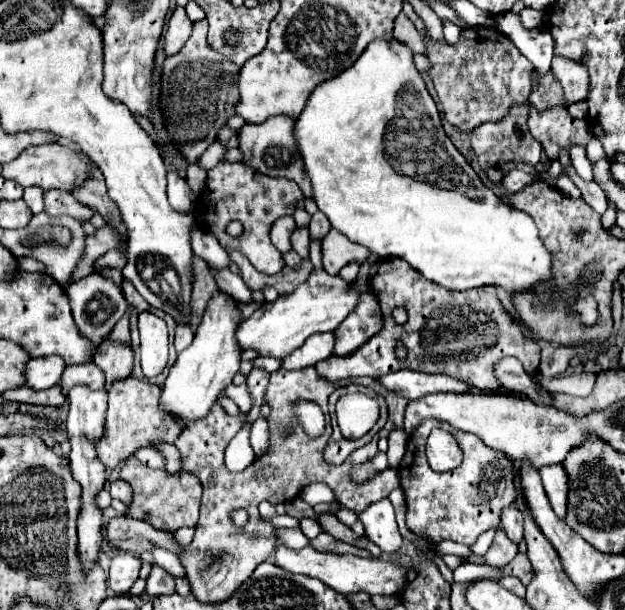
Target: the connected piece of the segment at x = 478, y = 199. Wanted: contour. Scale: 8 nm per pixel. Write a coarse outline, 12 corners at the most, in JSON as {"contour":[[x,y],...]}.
{"contour":[[377,39],[293,137],[333,229],[447,289],[551,277]]}

